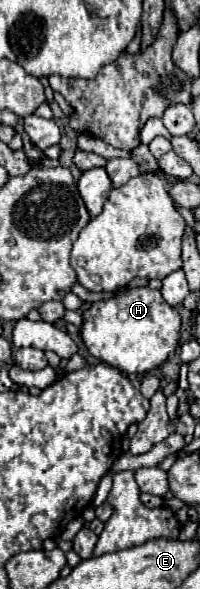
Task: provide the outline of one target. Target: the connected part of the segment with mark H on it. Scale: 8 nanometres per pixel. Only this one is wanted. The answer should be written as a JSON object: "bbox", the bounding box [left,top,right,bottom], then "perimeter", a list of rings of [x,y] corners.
{"bbox":[80,288,180,374],"perimeter":[[[120,288],[108,300],[90,302],[82,312],[80,336],[88,352],[126,374],[146,374],[162,366],[180,338],[180,314],[154,288]]]}

